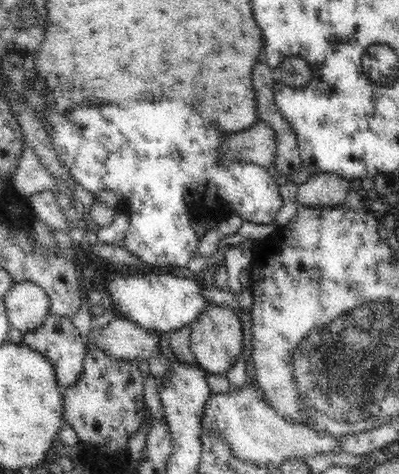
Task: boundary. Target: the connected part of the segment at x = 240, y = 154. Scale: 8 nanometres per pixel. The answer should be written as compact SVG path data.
M256 121L254 125L237 133L227 133L222 140L222 153L230 159L256 163L269 167L276 156L275 130L267 122Z

